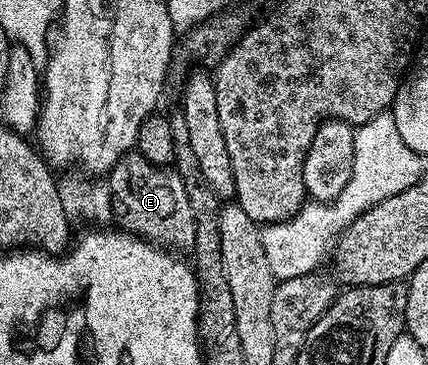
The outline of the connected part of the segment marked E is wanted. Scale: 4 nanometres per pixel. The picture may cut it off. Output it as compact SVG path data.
M129 152L112 165L106 181L112 197L112 216L119 229L135 234L153 246L163 246L165 250L191 251L196 243L194 211L190 209L186 188L175 169L157 166L155 162L146 160L146 156Z

